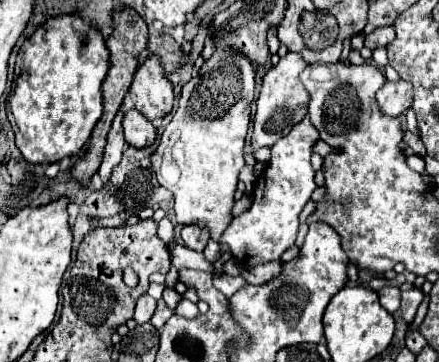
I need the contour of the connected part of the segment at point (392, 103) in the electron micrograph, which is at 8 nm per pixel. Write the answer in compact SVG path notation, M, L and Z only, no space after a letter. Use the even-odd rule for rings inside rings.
M404 79L386 81L386 85L376 93L376 101L382 113L390 117L398 117L400 113L404 113L412 105L412 99L414 99L414 91L410 83Z

